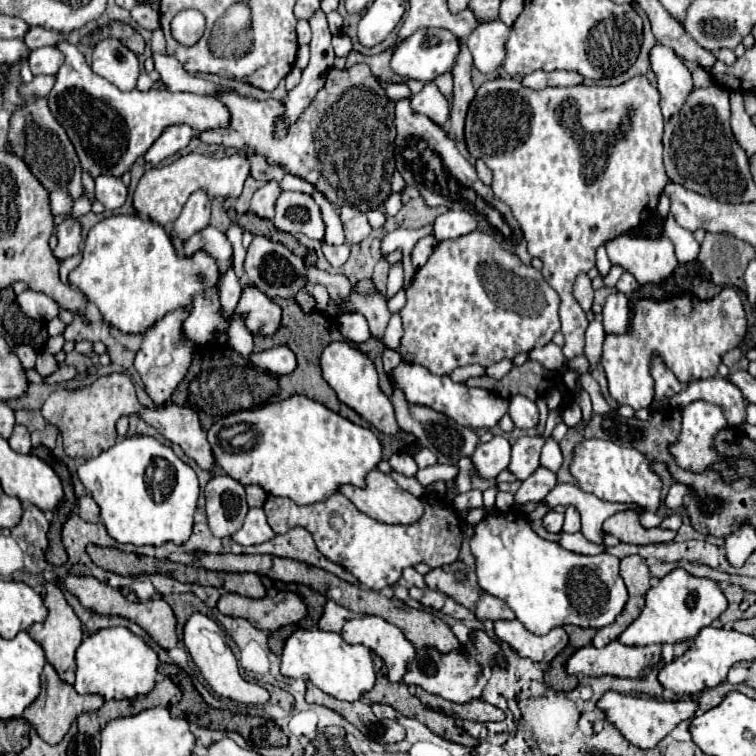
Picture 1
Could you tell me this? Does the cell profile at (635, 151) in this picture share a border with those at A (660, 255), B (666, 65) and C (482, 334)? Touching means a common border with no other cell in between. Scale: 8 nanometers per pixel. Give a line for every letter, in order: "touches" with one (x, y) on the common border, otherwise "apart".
A: touches (617, 236)
B: touches (659, 103)
C: touches (558, 296)

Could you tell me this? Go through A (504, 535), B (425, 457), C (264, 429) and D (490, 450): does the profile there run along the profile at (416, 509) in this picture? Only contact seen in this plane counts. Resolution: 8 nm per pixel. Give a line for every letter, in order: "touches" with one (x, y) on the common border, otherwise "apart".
A: apart
B: apart
C: touches (358, 486)
D: apart

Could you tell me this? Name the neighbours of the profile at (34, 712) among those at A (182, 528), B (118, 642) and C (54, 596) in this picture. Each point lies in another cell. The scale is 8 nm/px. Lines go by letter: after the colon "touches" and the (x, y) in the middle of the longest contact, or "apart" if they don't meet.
A: apart
B: touches (88, 693)
C: touches (58, 674)

